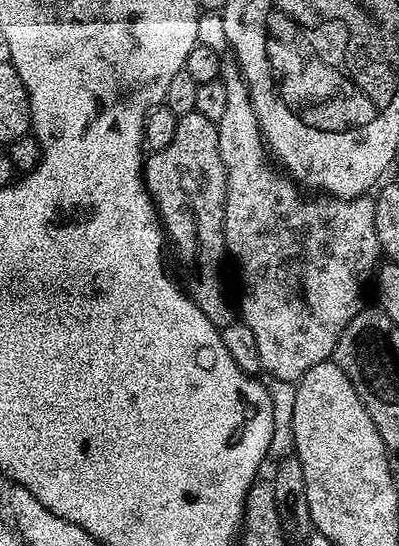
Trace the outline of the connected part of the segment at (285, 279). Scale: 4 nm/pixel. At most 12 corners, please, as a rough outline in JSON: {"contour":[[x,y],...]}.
{"contour":[[224,59],[223,229],[260,369],[297,382],[364,311],[370,195],[306,200]]}

